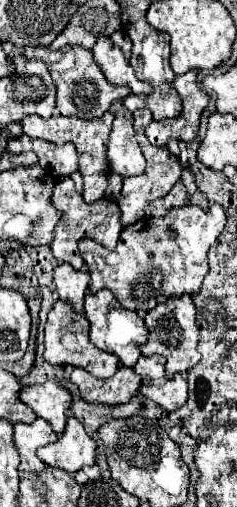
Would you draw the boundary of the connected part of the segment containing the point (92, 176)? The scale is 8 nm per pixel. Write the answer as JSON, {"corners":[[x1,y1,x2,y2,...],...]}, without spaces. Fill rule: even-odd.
{"corners":[[110,110,106,114,102,114,100,118,94,118,94,120,84,120,78,116,64,118,62,114,54,114,48,120,36,118,36,116,26,116,26,118,22,118,22,128,24,128,24,134,32,136,32,138,42,138,42,140,48,140,54,144,72,142,76,146,76,152,78,152,78,166,80,166,78,170,80,170,82,180,84,180,82,198,86,202,96,202,104,196,104,190,108,184,106,146,108,146,108,134,112,130,112,120,114,120,114,114]]}

